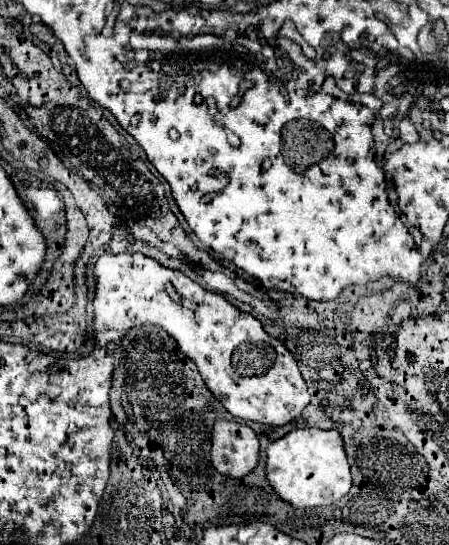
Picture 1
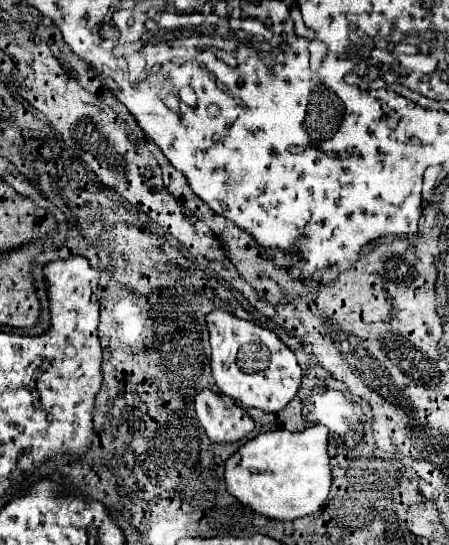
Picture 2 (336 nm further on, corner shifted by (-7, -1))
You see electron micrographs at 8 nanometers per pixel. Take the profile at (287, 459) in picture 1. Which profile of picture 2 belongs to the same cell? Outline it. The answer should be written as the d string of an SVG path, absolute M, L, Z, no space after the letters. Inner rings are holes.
M315 425L303 433L269 431L249 439L225 461L229 495L275 521L293 521L319 511L331 487L327 433L327 427Z

